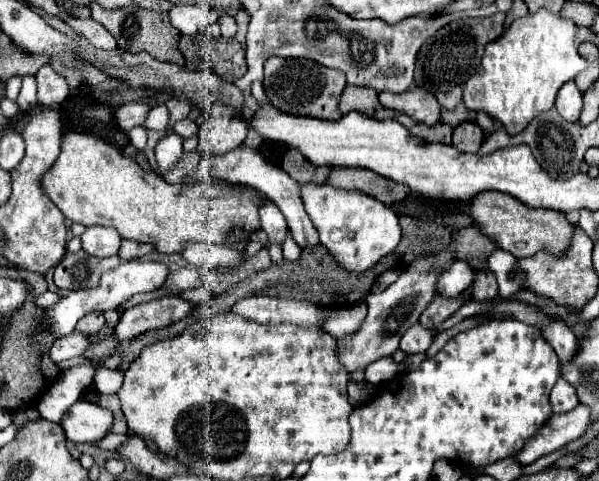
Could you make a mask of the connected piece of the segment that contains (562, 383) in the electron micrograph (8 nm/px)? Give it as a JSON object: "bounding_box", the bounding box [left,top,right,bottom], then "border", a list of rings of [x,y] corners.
{"bounding_box":[551,377,579,413],"border":[[[563,377],[551,389],[551,405],[553,405],[555,413],[567,413],[567,411],[575,409],[575,405],[579,405],[579,397],[577,397],[575,389]]]}

